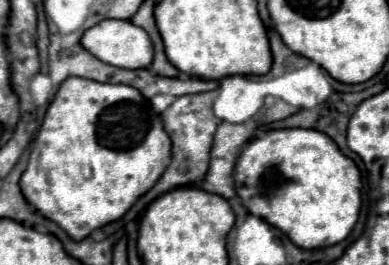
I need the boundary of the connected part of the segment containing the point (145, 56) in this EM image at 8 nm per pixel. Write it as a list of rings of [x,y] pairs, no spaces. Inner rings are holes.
[[[102,20],[90,30],[84,32],[82,36],[82,46],[94,54],[98,60],[118,66],[118,68],[128,68],[128,70],[138,70],[138,68],[148,68],[154,58],[154,46],[152,40],[148,38],[146,30],[140,30],[140,26],[132,26],[130,20]]]

